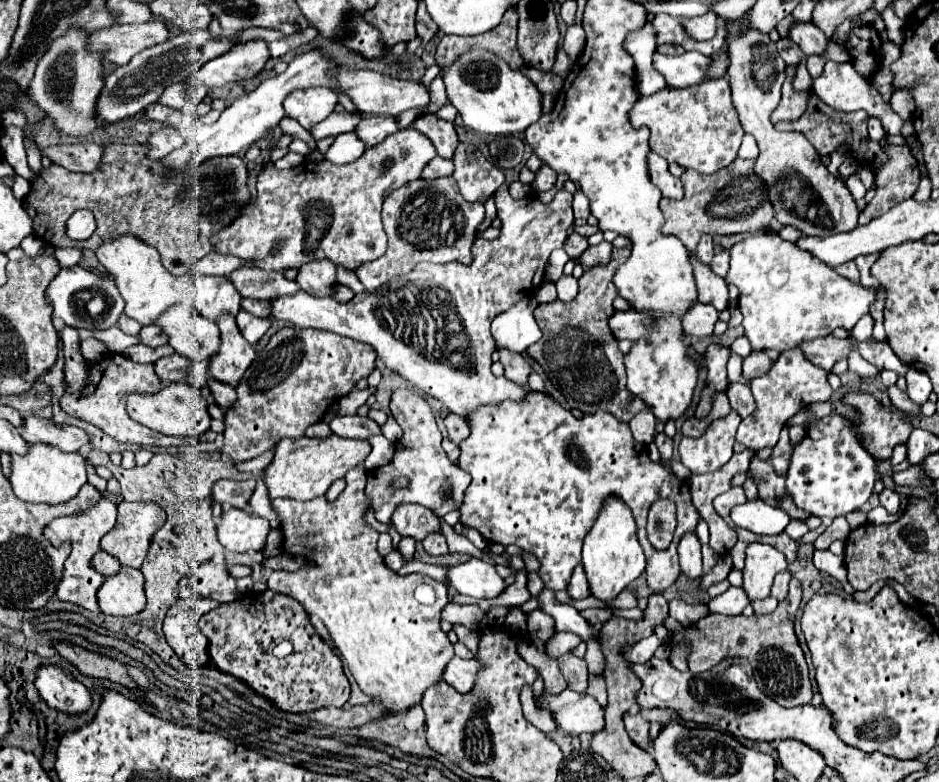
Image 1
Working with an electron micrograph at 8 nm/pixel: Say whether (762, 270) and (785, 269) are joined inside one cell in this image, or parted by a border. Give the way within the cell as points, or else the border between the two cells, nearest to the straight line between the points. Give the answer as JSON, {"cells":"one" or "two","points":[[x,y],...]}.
{"cells":"one","points":[[773,263]]}

